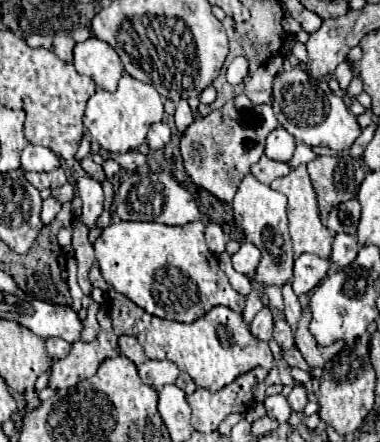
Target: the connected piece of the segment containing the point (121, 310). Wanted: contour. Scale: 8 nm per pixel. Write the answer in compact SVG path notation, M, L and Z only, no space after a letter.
M97 263L89 271L89 279L93 287L103 289L111 299L113 331L117 335L137 337L137 341L143 345L145 355L149 359L173 361L181 371L191 375L197 387L203 387L207 391L219 391L225 385L229 385L233 379L237 379L239 375L255 367L263 367L267 371L273 367L273 353L269 345L255 339L249 331L249 325L243 321L243 317L231 311L229 307L213 307L193 323L177 323L177 321L167 321L167 319L147 315L147 311L143 311L141 307L135 307L131 299L115 291L101 277Z

